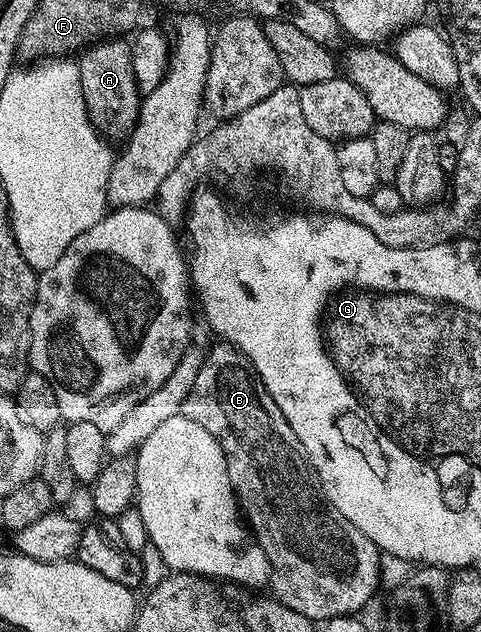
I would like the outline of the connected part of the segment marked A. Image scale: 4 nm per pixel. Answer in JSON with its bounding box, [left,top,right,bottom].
[77,36,141,140]

